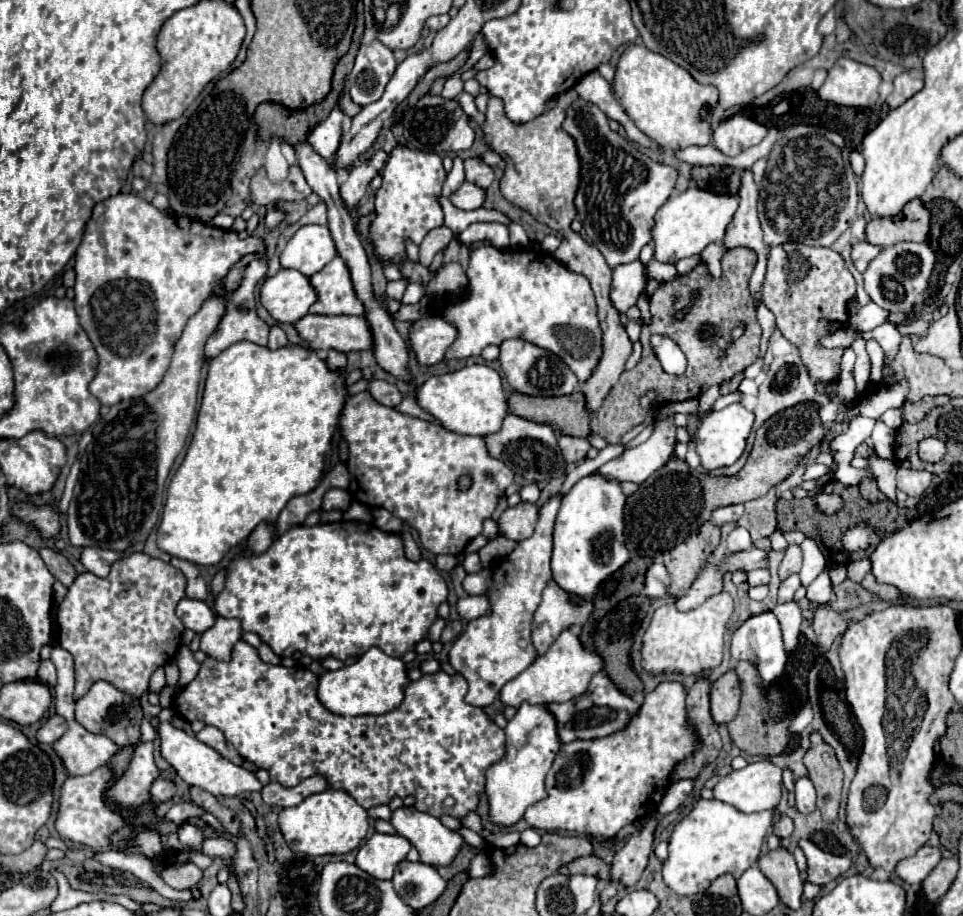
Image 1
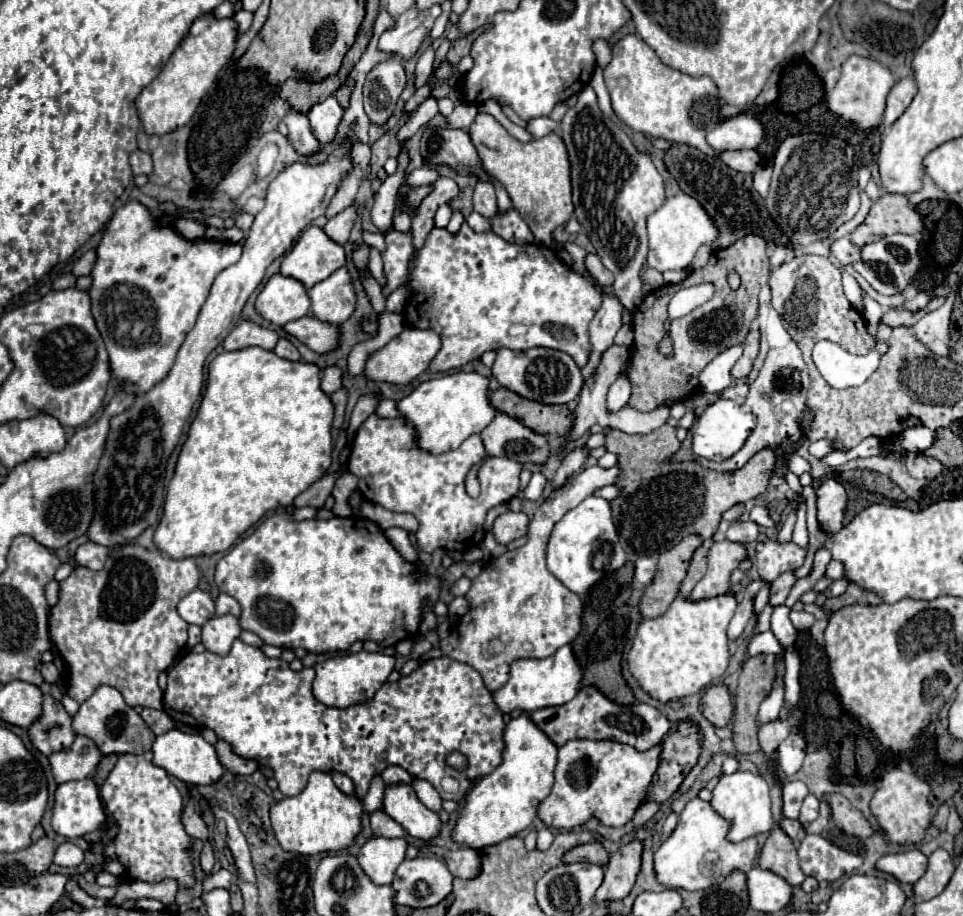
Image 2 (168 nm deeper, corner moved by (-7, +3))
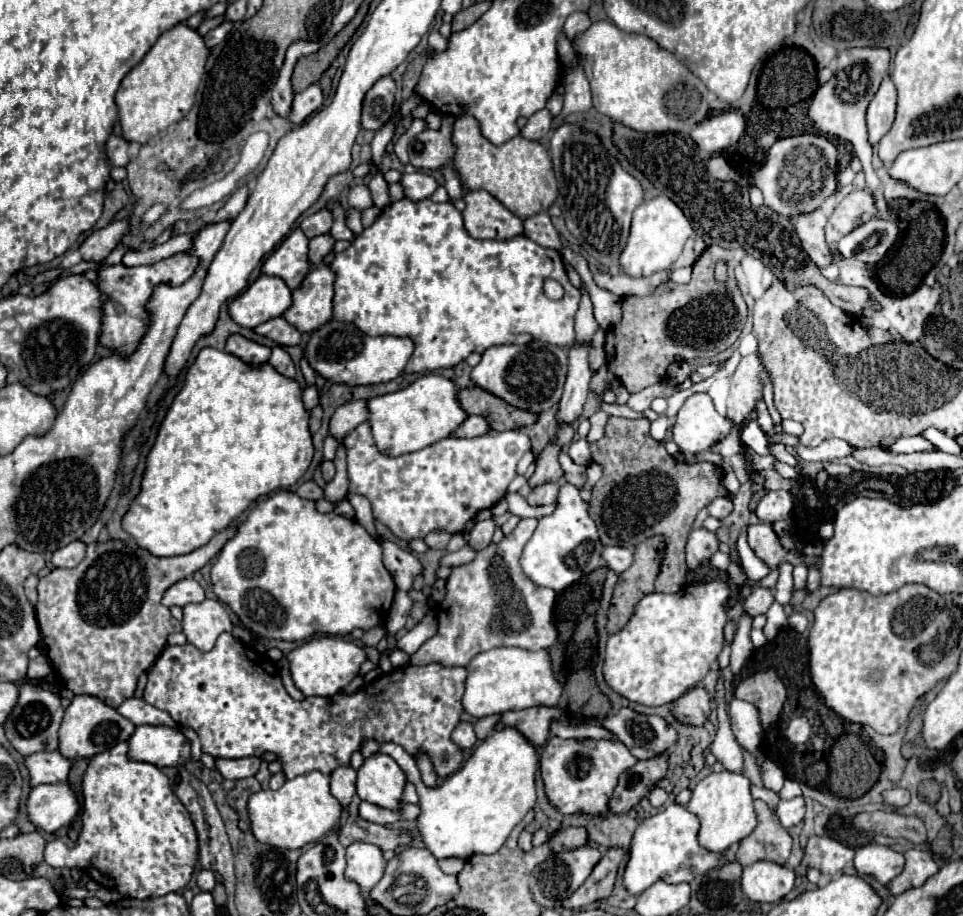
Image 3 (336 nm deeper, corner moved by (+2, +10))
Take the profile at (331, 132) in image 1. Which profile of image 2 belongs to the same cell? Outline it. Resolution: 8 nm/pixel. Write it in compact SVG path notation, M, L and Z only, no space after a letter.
M327 97L323 103L317 103L307 117L311 121L313 135L321 143L333 143L337 137L337 127L343 119L343 107L335 97Z

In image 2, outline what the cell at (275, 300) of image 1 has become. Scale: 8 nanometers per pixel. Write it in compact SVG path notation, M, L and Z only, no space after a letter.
M281 273L269 277L255 301L257 311L273 325L285 325L309 313L311 299L301 281Z

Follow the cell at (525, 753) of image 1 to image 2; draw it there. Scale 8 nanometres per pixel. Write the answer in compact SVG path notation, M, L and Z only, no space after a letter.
M527 713L511 719L505 727L503 763L483 779L479 779L465 797L465 807L453 829L453 839L473 849L501 843L507 837L527 829L539 803L553 789L553 769L557 761L557 745L533 723Z

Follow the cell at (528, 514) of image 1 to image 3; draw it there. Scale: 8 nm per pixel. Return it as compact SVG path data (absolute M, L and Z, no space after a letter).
M484 520L484 522L476 522L474 528L470 530L470 538L466 540L466 544L470 548L474 548L476 552L486 548L490 542L492 542L492 534L494 534L494 520Z

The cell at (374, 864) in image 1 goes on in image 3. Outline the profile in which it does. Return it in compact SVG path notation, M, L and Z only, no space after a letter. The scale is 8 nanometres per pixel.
M356 842L346 848L346 880L356 882L362 894L368 894L378 880L382 878L386 868L386 860L382 858L382 850L374 844Z

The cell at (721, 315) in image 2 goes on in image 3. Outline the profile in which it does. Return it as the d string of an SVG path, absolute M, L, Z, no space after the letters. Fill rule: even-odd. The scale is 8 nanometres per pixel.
M712 244L696 260L690 284L666 282L666 284L658 286L650 296L622 298L622 320L606 332L604 350L606 350L608 370L620 380L620 384L628 392L640 392L642 388L648 388L648 386L664 380L664 374L672 362L694 360L694 358L714 358L716 354L724 352L726 348L730 348L736 342L736 338L740 336L744 322L746 322L746 304L744 304L744 298L734 280L734 266L738 266L744 256L746 256L746 252L742 252L742 250L726 250L726 248ZM718 262L726 262L726 266L728 266L726 282L718 282L714 278L714 266Z

